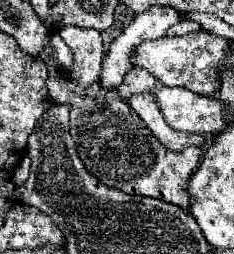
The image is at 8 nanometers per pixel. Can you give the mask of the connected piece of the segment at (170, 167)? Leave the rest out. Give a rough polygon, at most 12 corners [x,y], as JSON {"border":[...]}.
{"border":[[52,35],[40,57],[54,103],[72,103],[78,155],[90,175],[128,195],[188,211],[200,149],[168,151],[108,91],[68,71]]}

